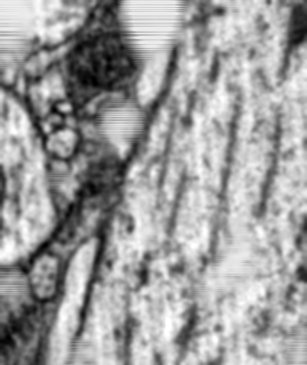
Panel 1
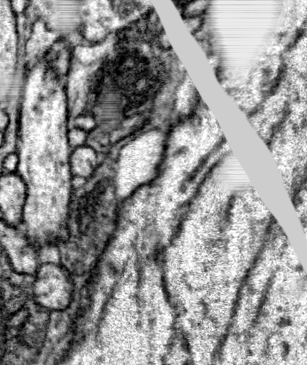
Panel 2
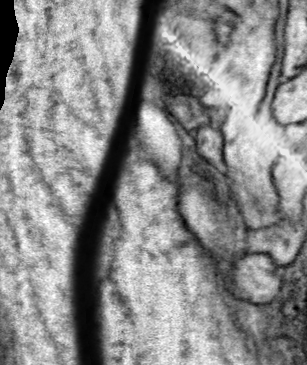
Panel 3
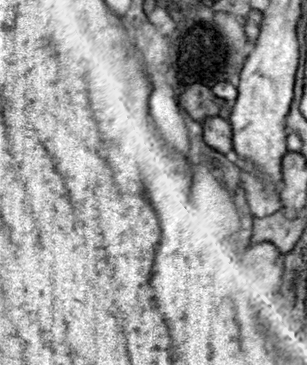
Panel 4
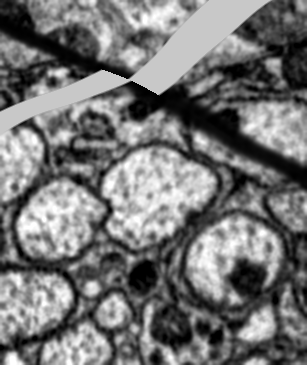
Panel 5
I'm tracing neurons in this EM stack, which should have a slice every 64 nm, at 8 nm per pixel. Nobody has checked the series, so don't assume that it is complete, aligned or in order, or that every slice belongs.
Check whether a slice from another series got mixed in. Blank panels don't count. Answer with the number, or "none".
5

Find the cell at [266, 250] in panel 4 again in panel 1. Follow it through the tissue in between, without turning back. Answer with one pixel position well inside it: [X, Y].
[42, 277]

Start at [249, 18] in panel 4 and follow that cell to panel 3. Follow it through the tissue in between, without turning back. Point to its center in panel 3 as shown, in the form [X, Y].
[224, 25]

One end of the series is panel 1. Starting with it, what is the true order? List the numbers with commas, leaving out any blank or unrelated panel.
1, 2, 3, 4

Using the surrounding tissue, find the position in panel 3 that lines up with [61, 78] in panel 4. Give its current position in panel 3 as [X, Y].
[87, 81]

